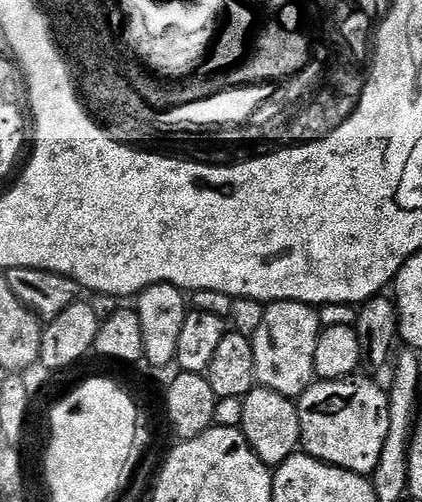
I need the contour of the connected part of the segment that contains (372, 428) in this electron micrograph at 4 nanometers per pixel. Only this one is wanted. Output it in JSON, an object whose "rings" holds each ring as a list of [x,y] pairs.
{"rings":[[[361,378],[314,381],[296,400],[296,406],[304,454],[369,477],[379,465],[383,441],[387,441],[389,397],[384,386],[380,387],[373,379]]]}

